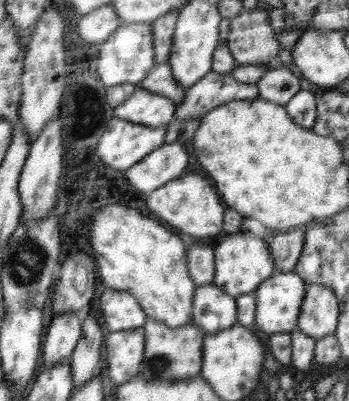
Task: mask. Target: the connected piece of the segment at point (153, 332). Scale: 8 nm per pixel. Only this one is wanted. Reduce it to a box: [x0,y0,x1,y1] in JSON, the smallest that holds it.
[140,316,205,383]

